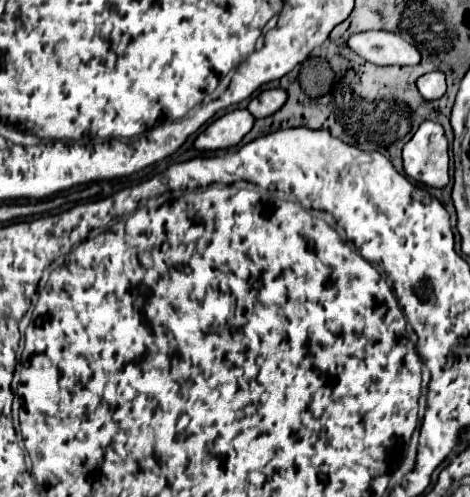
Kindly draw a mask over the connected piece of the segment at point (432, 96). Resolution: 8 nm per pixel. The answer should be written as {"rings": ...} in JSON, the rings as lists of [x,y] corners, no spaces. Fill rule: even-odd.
{"rings":[[[428,72],[416,80],[416,88],[424,100],[438,100],[446,92],[446,82],[442,72]]]}

